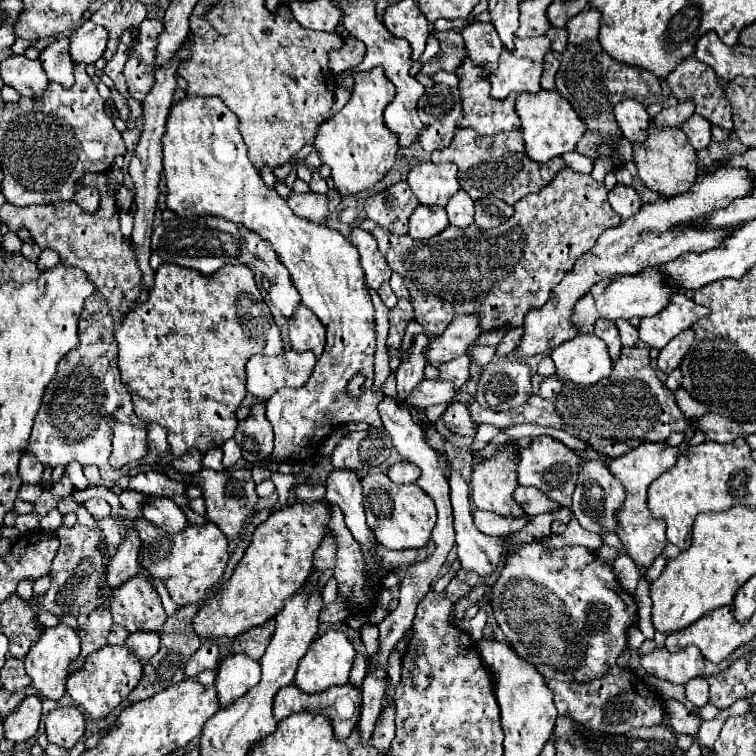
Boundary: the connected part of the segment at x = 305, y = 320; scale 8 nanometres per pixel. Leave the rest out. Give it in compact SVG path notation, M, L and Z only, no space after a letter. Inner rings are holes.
M299 305L295 317L289 319L289 337L295 351L313 351L319 357L325 349L325 329L305 305Z

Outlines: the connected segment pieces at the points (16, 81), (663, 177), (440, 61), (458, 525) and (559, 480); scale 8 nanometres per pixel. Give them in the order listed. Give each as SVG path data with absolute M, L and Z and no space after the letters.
M13 55L1 63L1 79L23 97L43 97L49 79L39 61L31 61L25 55Z
M651 123L647 141L641 145L633 145L633 149L635 149L635 165L639 169L639 179L645 183L647 189L659 193L665 199L685 193L699 175L697 151L691 149L681 129L657 129Z
M431 29L431 35L437 37L439 41L439 53L427 61L421 71L417 73L415 79L421 81L421 85L429 91L435 81L431 79L437 71L455 71L459 63L463 63L463 59L467 57L467 51L465 51L465 45L463 45L463 37L459 31L433 31Z
M447 463L449 469L449 487L451 487L451 505L453 505L453 517L455 517L455 531L457 531L457 555L461 561L461 567L465 571L475 571L481 577L485 577L487 573L493 573L497 569L497 565L503 559L503 551L505 551L505 539L507 537L487 537L483 535L475 525L473 525L473 515L471 515L471 505L469 505L469 485L463 481L463 477L451 467L451 463Z
M537 437L527 449L519 449L519 483L521 485L533 485L541 489L545 495L549 495L553 501L563 503L569 501L571 507L571 495L577 485L579 477L579 465L583 465L585 457L577 455L573 449L565 447L561 441L553 437Z

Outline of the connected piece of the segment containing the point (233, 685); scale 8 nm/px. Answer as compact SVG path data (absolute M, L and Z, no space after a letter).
M245 653L229 655L221 661L215 687L221 707L227 707L231 701L243 697L251 687L255 687L261 679L261 665L253 661Z

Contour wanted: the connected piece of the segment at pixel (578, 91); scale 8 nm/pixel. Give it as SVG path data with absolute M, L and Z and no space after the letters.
M587 41L583 45L567 45L567 49L561 55L561 67L559 67L559 73L555 75L555 85L557 85L557 91L571 103L575 113L587 123L587 131L581 137L575 151L595 161L599 157L599 153L597 153L599 145L605 143L611 147L611 153L607 153L607 157L611 159L615 169L623 167L625 159L619 157L617 153L613 153L617 139L621 137L621 131L615 123L613 107L623 99L635 99L643 107L663 101L659 79L653 73L611 59L601 49L599 41Z

